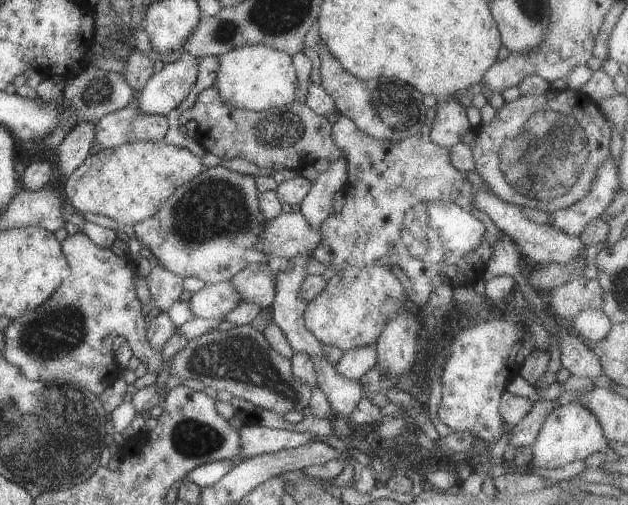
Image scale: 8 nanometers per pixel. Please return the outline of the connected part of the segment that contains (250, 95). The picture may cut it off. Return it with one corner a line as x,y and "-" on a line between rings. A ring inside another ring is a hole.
263,44
245,45
217,56
219,69
215,87
223,103
251,111
263,111
274,107
289,105
295,99
298,81
292,56

